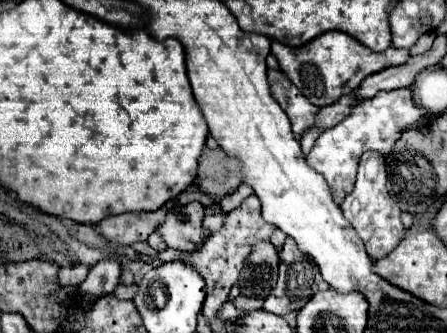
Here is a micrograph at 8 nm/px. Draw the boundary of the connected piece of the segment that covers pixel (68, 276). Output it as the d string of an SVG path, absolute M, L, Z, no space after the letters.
M75 263L75 265L69 265L69 267L61 269L59 273L61 273L59 275L61 285L81 285L85 275L89 273L89 267L83 265L83 263Z

